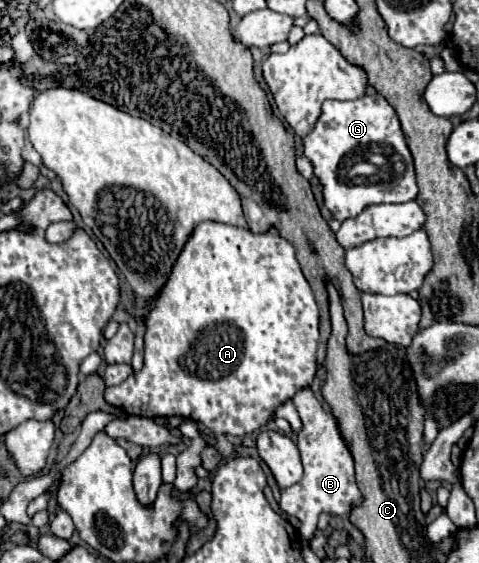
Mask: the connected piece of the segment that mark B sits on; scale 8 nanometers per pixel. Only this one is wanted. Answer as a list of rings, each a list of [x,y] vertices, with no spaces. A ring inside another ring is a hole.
[[[301,389],[293,397],[293,405],[301,417],[301,431],[297,433],[297,447],[301,451],[303,461],[303,479],[287,489],[281,491],[279,507],[287,515],[293,515],[301,521],[301,537],[309,541],[313,533],[317,531],[317,517],[319,513],[331,513],[331,515],[349,515],[353,507],[363,503],[363,495],[355,481],[355,463],[353,455],[347,447],[347,441],[343,439],[343,433],[339,429],[339,421],[331,411],[325,411],[319,399],[315,397],[313,389]]]

